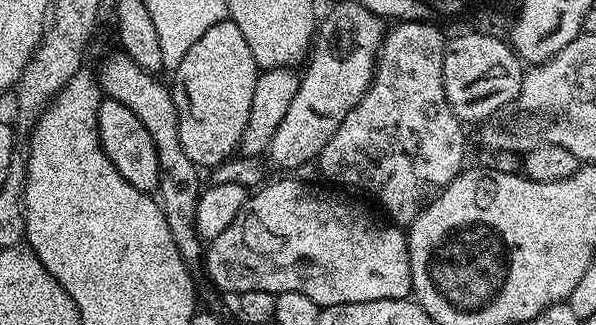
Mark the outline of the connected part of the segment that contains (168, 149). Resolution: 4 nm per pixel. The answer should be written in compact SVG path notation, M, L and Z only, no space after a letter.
M123 53L108 55L100 63L98 78L100 90L107 98L122 101L142 125L146 125L146 133L154 141L158 149L160 162L160 186L158 202L166 217L166 225L170 225L170 237L174 237L174 245L185 263L195 265L204 255L205 244L196 228L196 210L200 200L202 182L200 183L201 168L196 166L182 149L180 130L178 129L178 109L172 100L169 84L164 83L153 72L142 69L142 65L134 65L134 61Z

